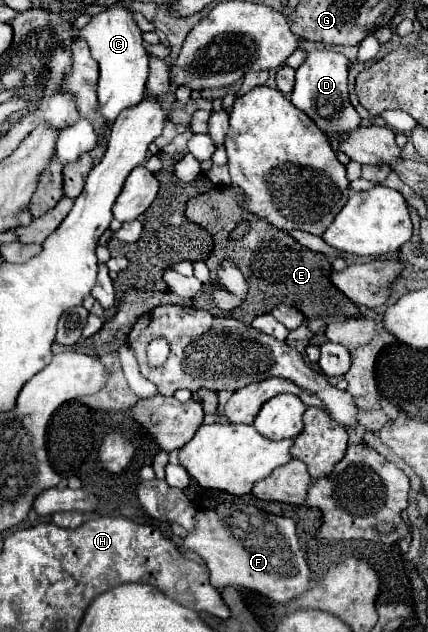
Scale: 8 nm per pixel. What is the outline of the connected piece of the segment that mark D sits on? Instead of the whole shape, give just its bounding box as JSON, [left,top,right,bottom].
[290,51,362,151]

